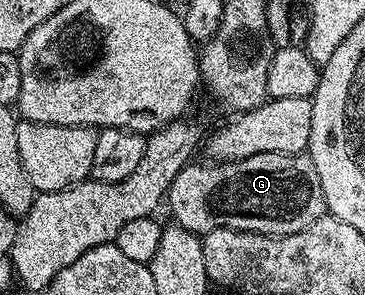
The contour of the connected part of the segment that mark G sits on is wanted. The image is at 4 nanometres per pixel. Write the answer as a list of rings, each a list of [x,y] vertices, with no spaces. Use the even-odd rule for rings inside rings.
[[[259,153],[255,157],[247,157],[240,159],[237,163],[221,163],[220,165],[209,165],[213,167],[193,167],[194,165],[186,165],[175,177],[175,181],[169,186],[167,196],[167,207],[169,203],[169,211],[173,214],[172,219],[178,226],[188,231],[195,232],[196,235],[204,237],[211,229],[219,229],[220,227],[230,227],[236,231],[254,231],[260,235],[290,235],[291,233],[299,233],[303,229],[307,229],[307,225],[311,225],[326,214],[325,202],[323,201],[323,189],[319,185],[319,173],[315,173],[315,165],[311,161],[308,153],[299,155],[288,155],[287,153]]]

